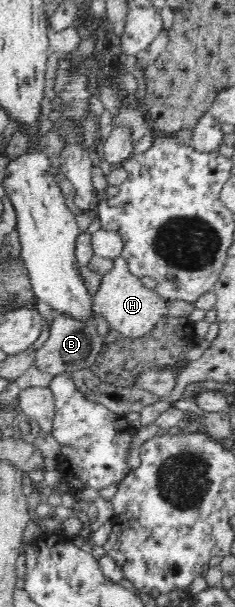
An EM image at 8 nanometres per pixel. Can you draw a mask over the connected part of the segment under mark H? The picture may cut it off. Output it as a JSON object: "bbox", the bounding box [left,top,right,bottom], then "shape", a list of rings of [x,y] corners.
{"bbox":[93,256,166,337],"shape":[[[122,256],[114,260],[114,267],[102,276],[99,288],[93,294],[96,312],[102,314],[111,329],[130,337],[149,332],[166,311],[166,301],[155,289],[143,286],[141,279],[131,274]]]}

